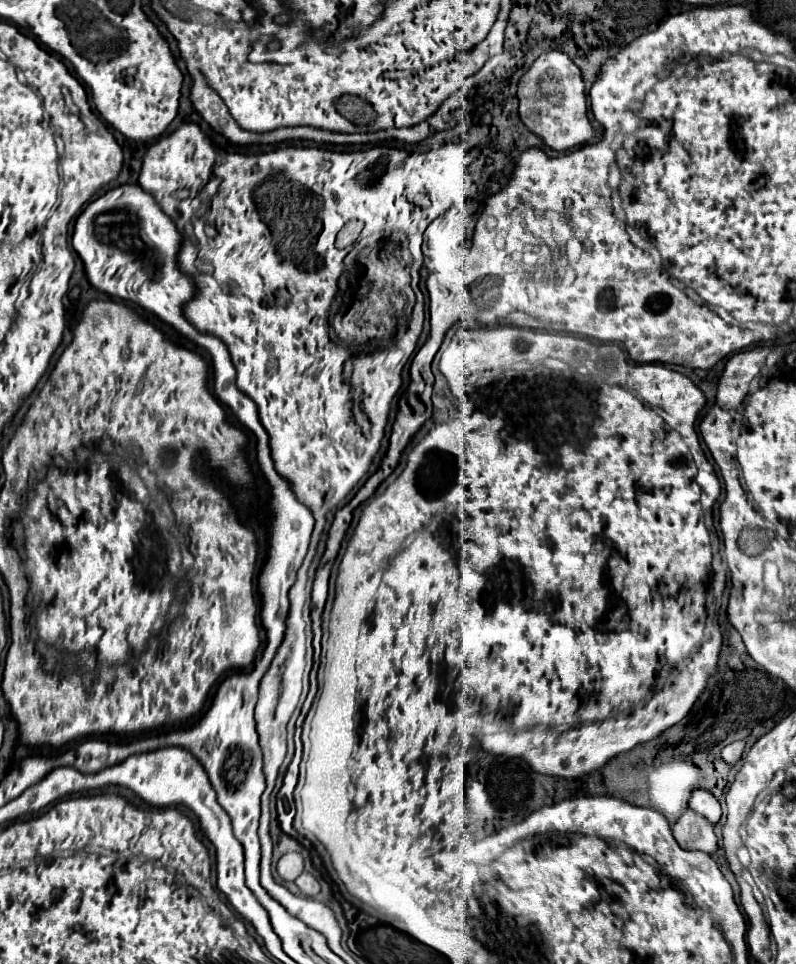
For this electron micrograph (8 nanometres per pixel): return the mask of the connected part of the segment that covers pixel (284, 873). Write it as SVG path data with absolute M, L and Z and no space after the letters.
M290 851L290 853L284 853L278 861L278 875L284 879L284 881L294 881L302 871L304 871L304 859L300 853L296 851Z

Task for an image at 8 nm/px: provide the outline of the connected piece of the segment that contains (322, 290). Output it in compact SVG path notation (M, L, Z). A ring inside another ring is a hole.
M186 123L176 129L176 131L171 132L162 136L162 139L158 139L148 151L146 151L146 157L143 158L142 162L142 173L140 173L138 181L140 185L150 191L162 210L176 223L178 229L191 229L191 230L180 230L182 235L184 235L184 245L182 245L182 251L180 251L180 267L190 273L194 279L196 279L196 285L198 285L198 295L194 297L194 301L190 301L190 305L186 305L186 315L188 319L194 323L196 329L200 331L206 331L206 333L212 333L212 335L218 335L222 341L226 341L228 349L230 349L230 355L232 355L232 363L238 371L238 389L246 391L252 401L260 407L260 421L262 425L266 427L266 431L270 433L270 443L276 443L272 445L272 453L274 453L274 463L276 463L276 469L280 473L284 473L284 477L288 481L294 481L294 491L298 493L298 497L302 497L302 501L306 501L306 505L310 505L310 511L314 513L314 519L316 519L316 525L314 525L314 533L312 533L312 541L310 541L310 549L308 549L308 555L306 555L306 561L302 563L302 569L298 571L298 581L296 585L290 589L290 621L288 621L288 629L286 629L286 639L284 643L280 645L268 673L264 675L262 683L260 683L260 699L258 699L258 705L256 705L256 727L258 727L258 735L260 735L260 749L262 749L262 755L264 755L264 769L280 769L282 765L282 759L286 755L286 721L284 717L278 717L276 711L278 711L278 697L280 697L280 685L282 685L282 679L296 679L296 669L294 669L294 661L292 661L292 651L304 651L304 619L302 619L302 609L304 609L304 585L306 585L306 579L308 579L308 567L312 563L312 557L316 553L316 547L318 547L318 541L320 541L320 535L324 531L324 523L326 523L326 515L328 511L332 511L344 497L346 493L364 477L364 473L368 471L370 467L370 461L372 457L376 455L378 447L380 447L380 441L382 441L382 435L384 435L384 427L386 427L386 419L388 419L388 411L390 411L390 403L394 399L394 395L398 393L400 385L402 385L402 367L406 365L408 357L414 353L416 349L416 341L422 333L422 323L424 323L424 297L418 289L418 271L420 271L420 265L422 265L422 233L424 229L438 217L442 215L444 211L448 211L452 205L454 205L454 199L462 199L466 195L466 191L472 187L472 179L470 179L470 173L468 173L468 157L466 157L466 151L460 143L446 143L446 145L440 145L440 147L432 147L430 151L426 153L406 153L404 149L388 149L388 147L372 147L368 151L356 151L356 153L336 153L336 151L326 151L326 149L304 149L304 147L284 147L284 149L278 149L278 151L268 151L268 153L260 153L260 155L242 155L242 153L224 153L216 147L212 147L212 143L204 137L204 133L200 131L198 125L194 123ZM214 161L218 161L216 169L220 167L220 177L222 177L222 183L220 183L220 191L214 199L210 199L210 221L208 221L208 215L204 219L198 219L194 221L194 228L191 227L192 217L195 213L201 208L203 203L201 198L198 197L200 189L210 181L210 177L214 177ZM182 189L188 189L190 191L190 196L186 199L180 200L176 197L178 191ZM352 219L360 219L364 221L364 235L372 235L376 231L394 231L394 229L402 229L406 235L408 235L408 241L410 241L410 253L414 257L414 269L412 269L412 287L416 291L416 305L414 305L414 313L412 313L412 319L410 319L410 325L408 325L408 331L404 333L404 337L392 345L390 349L384 349L384 353L374 353L374 355L364 355L364 357L354 357L354 361L358 363L356 369L354 369L354 383L358 379L358 385L362 387L362 411L364 411L364 417L366 421L370 423L372 427L372 437L370 439L364 439L360 427L354 423L352 419L352 403L350 403L350 389L348 385L344 383L342 379L342 365L346 361L346 357L350 357L350 353L346 349L340 349L338 345L334 345L330 341L330 329L328 329L328 309L330 309L330 303L338 291L338 277L342 275L342 259L346 257L346 253L350 249L336 249L336 235L338 231Z

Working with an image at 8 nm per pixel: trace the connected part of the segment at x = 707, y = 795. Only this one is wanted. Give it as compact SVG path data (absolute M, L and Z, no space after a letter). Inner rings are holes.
M704 789L694 791L694 797L690 799L690 805L688 805L688 807L690 807L694 813L702 815L704 819L708 819L710 823L718 823L718 821L720 821L722 809L720 809L718 799L716 799L710 791L704 791Z

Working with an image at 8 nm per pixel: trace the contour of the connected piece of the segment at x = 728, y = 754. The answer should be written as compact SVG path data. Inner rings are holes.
M734 741L722 749L722 759L728 765L736 765L742 759L742 751L744 751L744 741Z

